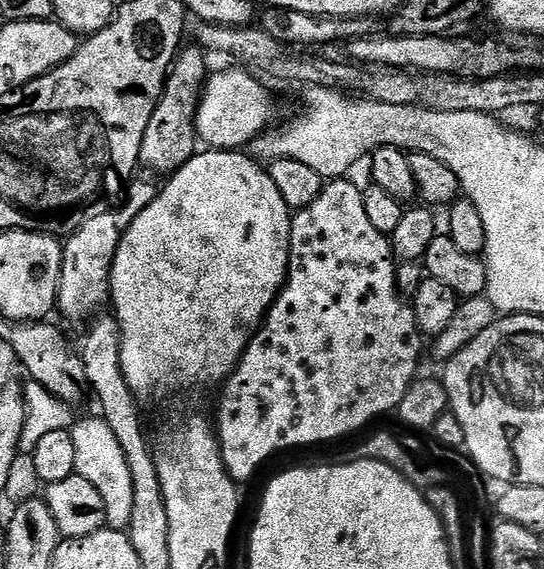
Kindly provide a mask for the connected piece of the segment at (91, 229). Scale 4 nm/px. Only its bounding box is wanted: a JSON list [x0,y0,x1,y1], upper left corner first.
[57,178,157,320]

